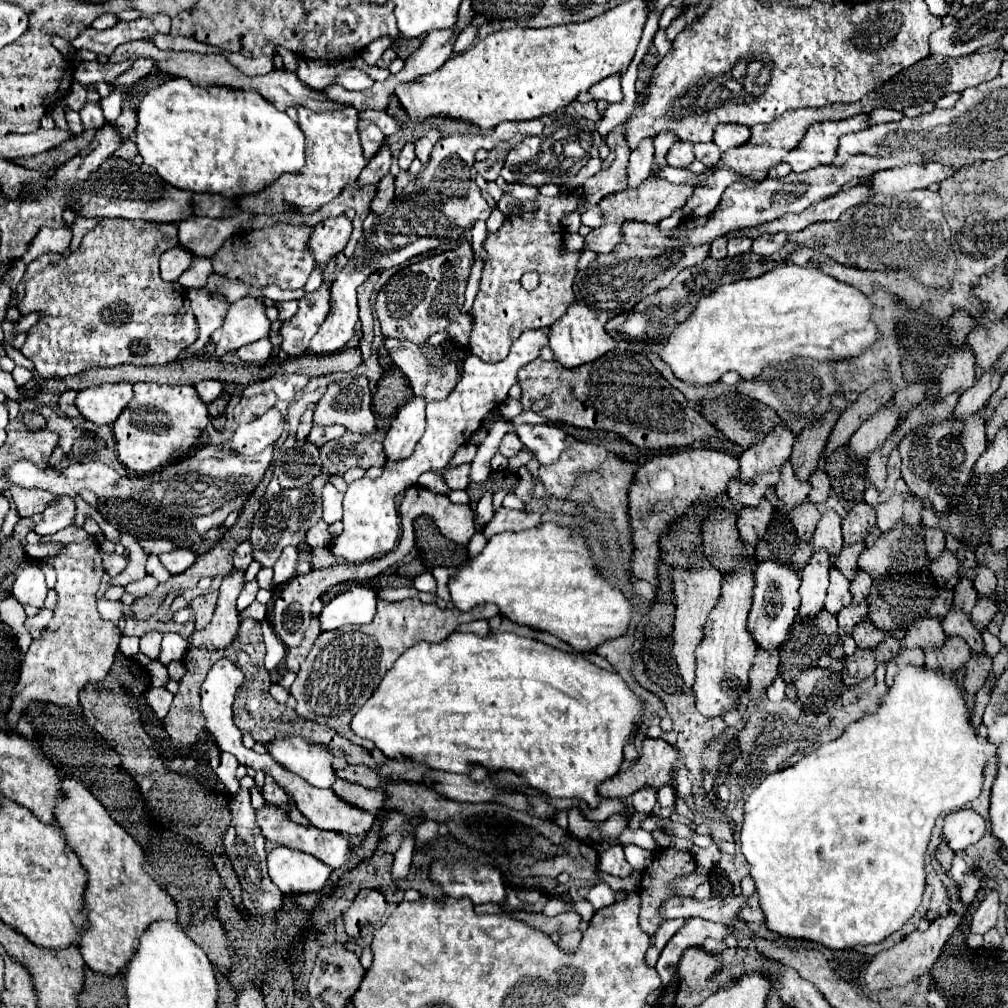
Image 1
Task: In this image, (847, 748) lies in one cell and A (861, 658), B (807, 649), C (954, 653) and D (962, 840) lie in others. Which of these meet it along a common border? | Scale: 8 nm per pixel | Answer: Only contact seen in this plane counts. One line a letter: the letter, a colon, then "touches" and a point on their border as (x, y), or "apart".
A: apart
B: apart
C: touches (940, 670)
D: touches (953, 811)

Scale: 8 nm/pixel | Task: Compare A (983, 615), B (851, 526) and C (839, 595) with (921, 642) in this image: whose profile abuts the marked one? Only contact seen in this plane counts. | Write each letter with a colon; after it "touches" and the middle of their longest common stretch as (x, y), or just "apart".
A: apart
B: apart
C: apart

